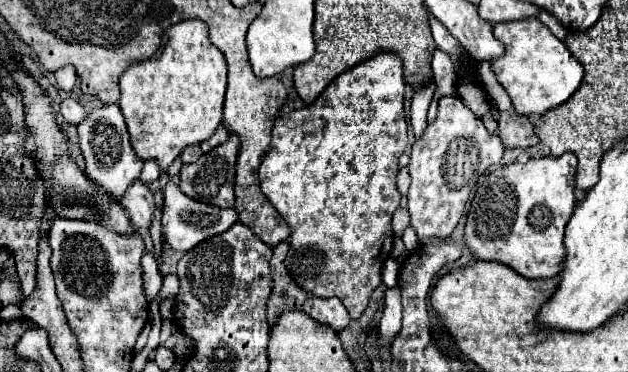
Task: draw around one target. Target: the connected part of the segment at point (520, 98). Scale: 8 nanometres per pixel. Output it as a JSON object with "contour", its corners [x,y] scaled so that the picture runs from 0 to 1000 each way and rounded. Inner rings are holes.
{"contour":[[[855,46],[791,62],[785,94],[804,121],[804,142],[782,164],[782,185],[807,245],[823,304],[865,309],[868,298],[900,277],[919,245],[928,212],[925,169]]]}

